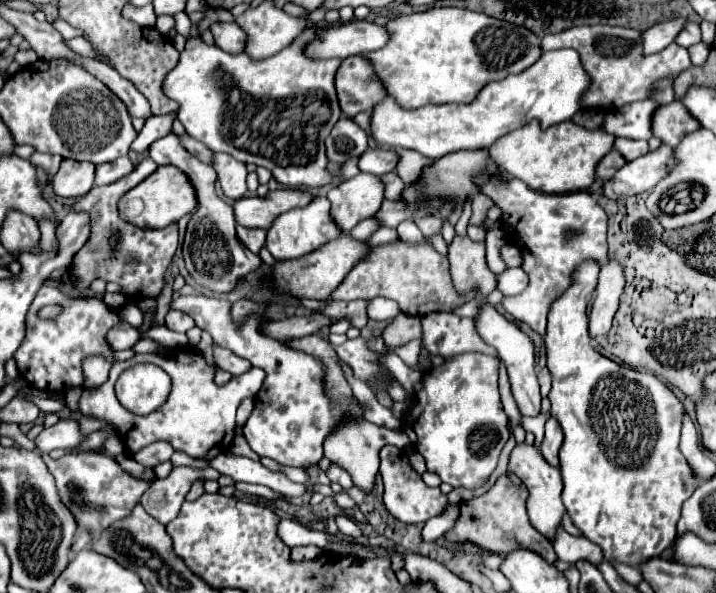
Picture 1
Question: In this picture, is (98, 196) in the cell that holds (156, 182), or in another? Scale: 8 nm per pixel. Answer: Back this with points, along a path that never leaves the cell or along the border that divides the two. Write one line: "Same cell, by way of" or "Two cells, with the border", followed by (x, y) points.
Two cells, with the border (158, 166), (154, 173), (151, 173), (135, 188), (127, 191), (118, 202), (118, 214), (123, 218), (123, 221), (140, 227)

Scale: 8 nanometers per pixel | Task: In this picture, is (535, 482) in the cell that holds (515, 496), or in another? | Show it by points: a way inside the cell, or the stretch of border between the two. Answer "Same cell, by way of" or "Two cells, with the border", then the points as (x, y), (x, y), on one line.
Two cells, with the border (508, 471), (515, 473), (527, 488), (526, 508), (532, 526), (552, 542)

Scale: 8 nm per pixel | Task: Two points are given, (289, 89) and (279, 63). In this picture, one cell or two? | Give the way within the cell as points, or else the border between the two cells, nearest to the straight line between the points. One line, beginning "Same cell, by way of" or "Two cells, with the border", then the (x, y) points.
Same cell, by way of (280, 80)

